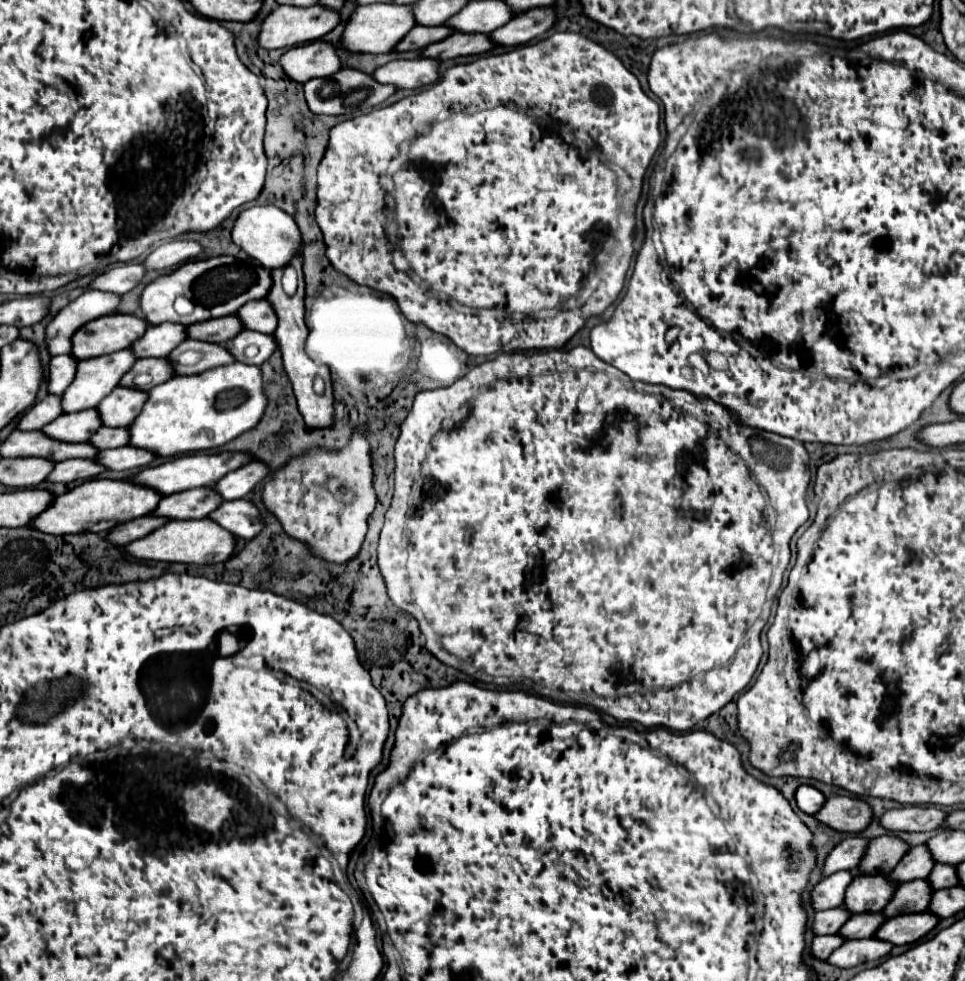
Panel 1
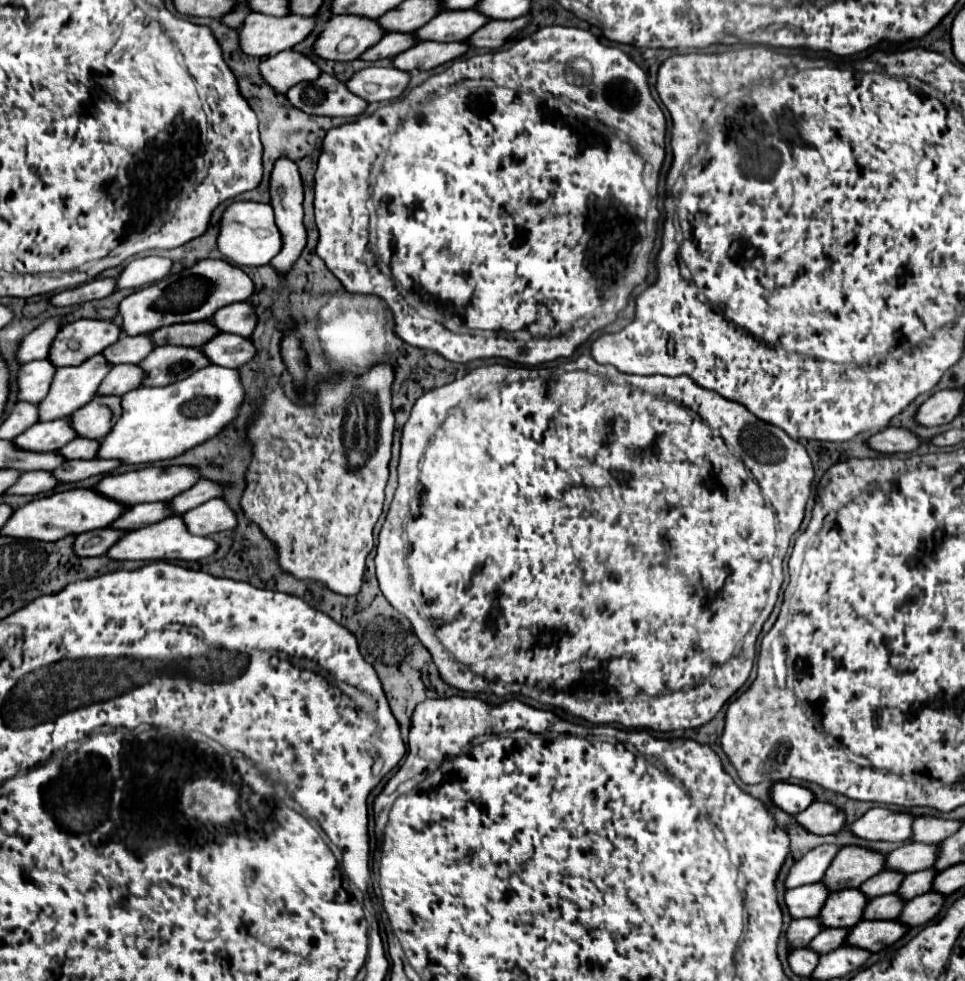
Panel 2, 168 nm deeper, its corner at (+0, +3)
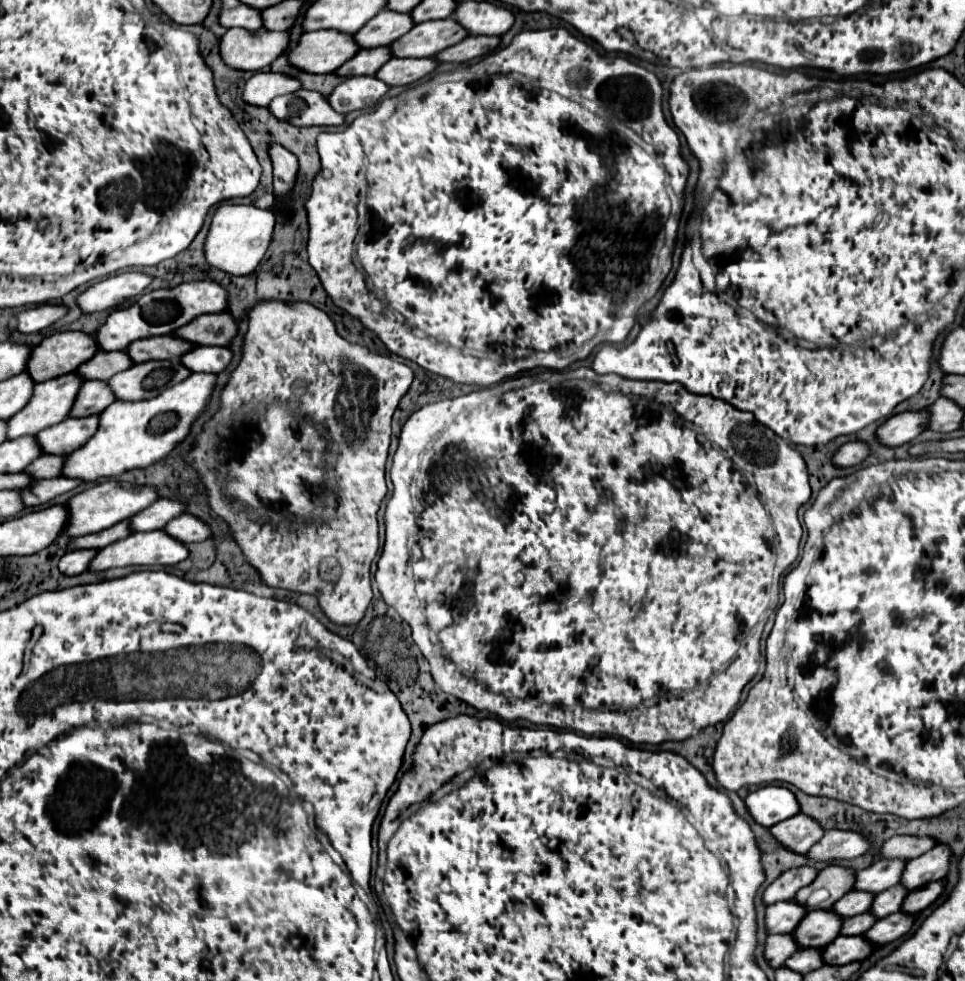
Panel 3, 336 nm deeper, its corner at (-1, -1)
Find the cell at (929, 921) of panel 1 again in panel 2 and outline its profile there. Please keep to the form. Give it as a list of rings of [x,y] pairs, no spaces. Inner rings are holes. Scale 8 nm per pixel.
[[[859,921],[849,929],[849,941],[845,941],[845,945],[861,945],[861,949],[869,949],[869,953],[877,953],[899,941],[905,931],[907,927],[899,921]]]

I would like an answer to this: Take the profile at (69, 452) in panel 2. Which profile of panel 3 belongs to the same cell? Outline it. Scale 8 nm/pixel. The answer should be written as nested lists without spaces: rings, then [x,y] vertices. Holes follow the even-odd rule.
[[[42,455],[38,457],[38,461],[34,461],[34,465],[26,467],[26,471],[34,473],[34,477],[38,479],[50,479],[62,473],[64,463],[66,463],[66,455]]]

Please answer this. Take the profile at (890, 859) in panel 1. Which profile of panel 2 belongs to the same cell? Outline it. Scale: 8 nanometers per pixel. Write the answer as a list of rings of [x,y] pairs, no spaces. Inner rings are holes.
[[[843,847],[841,851],[837,851],[835,861],[829,865],[823,883],[827,885],[827,889],[833,891],[841,891],[841,889],[851,889],[851,887],[859,887],[863,881],[871,879],[875,873],[883,871],[885,865],[885,855],[863,849],[863,847]]]

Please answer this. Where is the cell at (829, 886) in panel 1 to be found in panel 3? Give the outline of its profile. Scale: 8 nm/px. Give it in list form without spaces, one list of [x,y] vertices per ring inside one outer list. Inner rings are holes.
[[[794,899],[770,905],[766,909],[768,933],[792,933],[798,927],[798,923],[806,917],[806,913],[808,909],[796,903]]]

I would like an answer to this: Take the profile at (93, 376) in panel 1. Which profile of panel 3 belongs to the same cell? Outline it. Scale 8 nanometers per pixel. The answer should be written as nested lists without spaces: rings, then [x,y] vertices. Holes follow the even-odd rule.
[[[66,373],[62,377],[54,377],[42,383],[36,383],[34,389],[34,397],[30,401],[30,405],[26,405],[26,409],[22,409],[22,413],[16,413],[14,417],[10,417],[10,433],[8,439],[16,439],[22,435],[36,435],[46,427],[52,427],[60,421],[64,421],[70,415],[70,409],[78,397],[80,387],[86,383],[86,379],[80,373]]]

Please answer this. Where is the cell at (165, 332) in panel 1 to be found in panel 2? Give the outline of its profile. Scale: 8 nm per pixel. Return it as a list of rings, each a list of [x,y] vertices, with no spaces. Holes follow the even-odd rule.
[[[121,335],[119,341],[115,341],[115,345],[109,345],[101,355],[109,359],[111,365],[119,365],[119,363],[139,363],[151,351],[153,343],[149,335],[137,335],[137,337]]]

